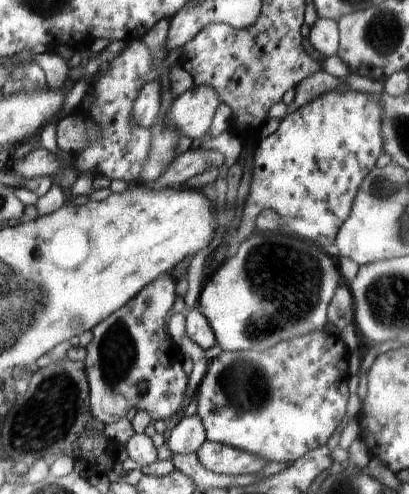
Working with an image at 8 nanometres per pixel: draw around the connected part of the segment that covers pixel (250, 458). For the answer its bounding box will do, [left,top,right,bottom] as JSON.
[196,439,267,475]

